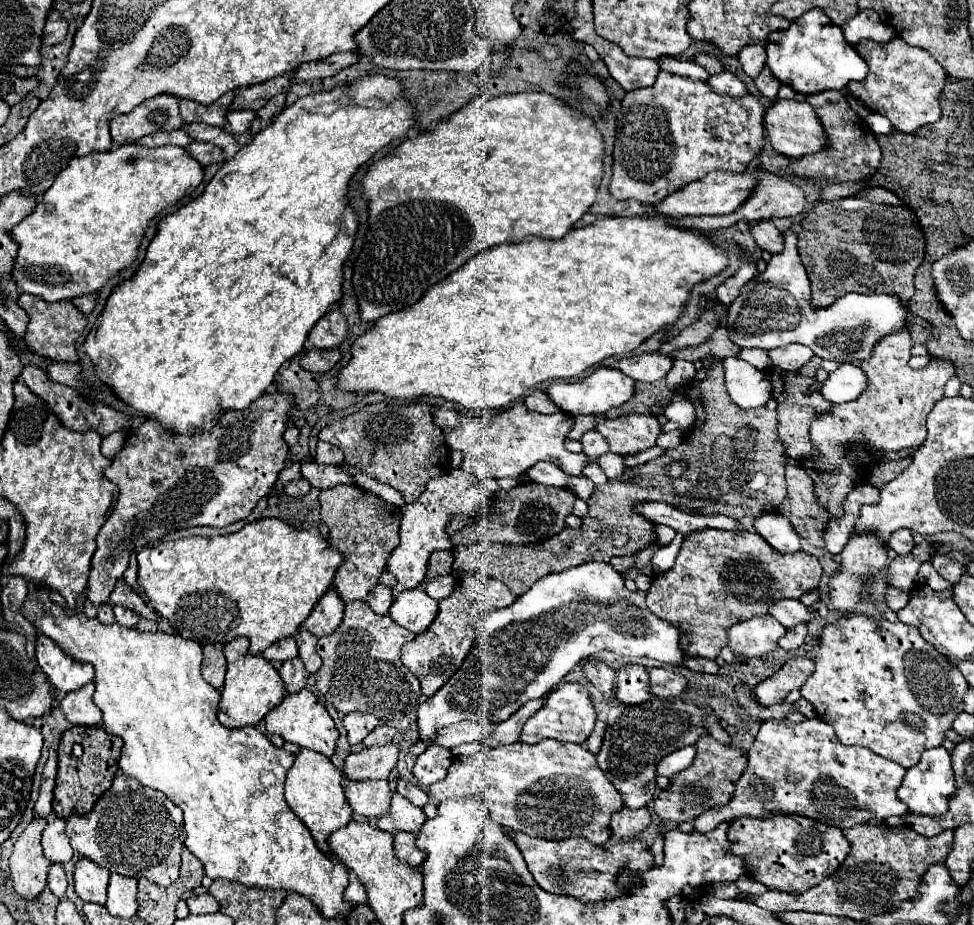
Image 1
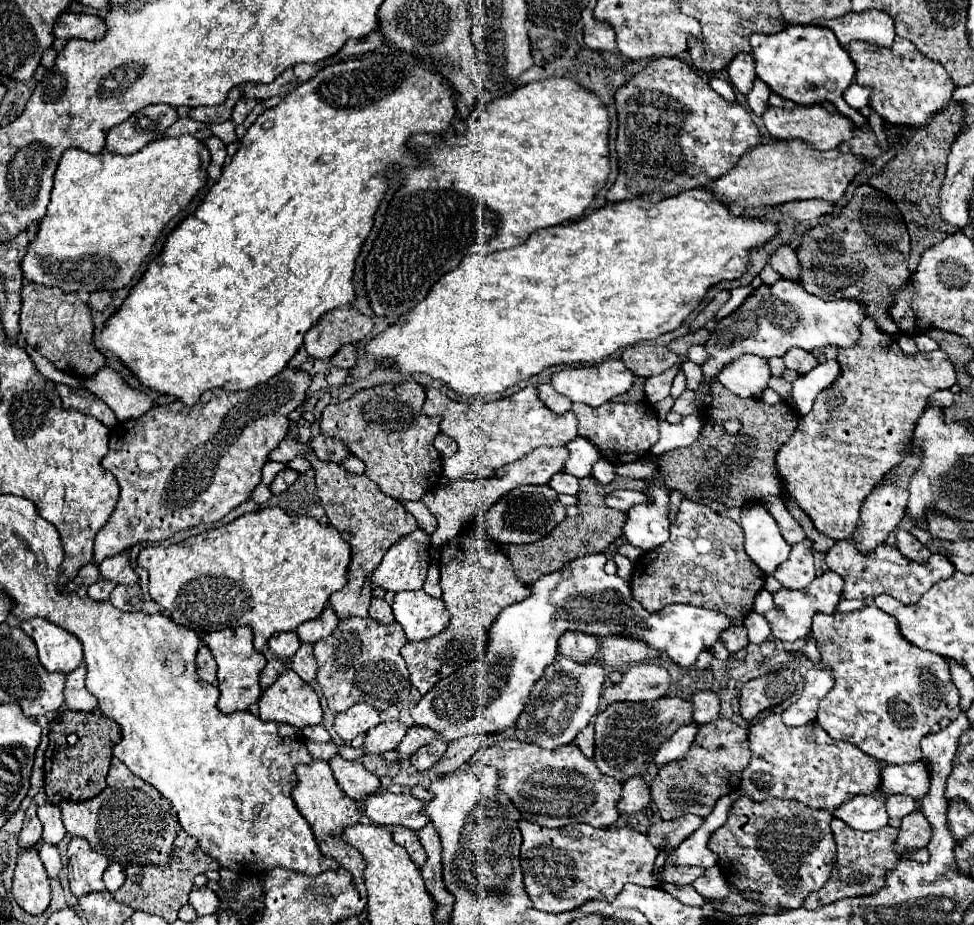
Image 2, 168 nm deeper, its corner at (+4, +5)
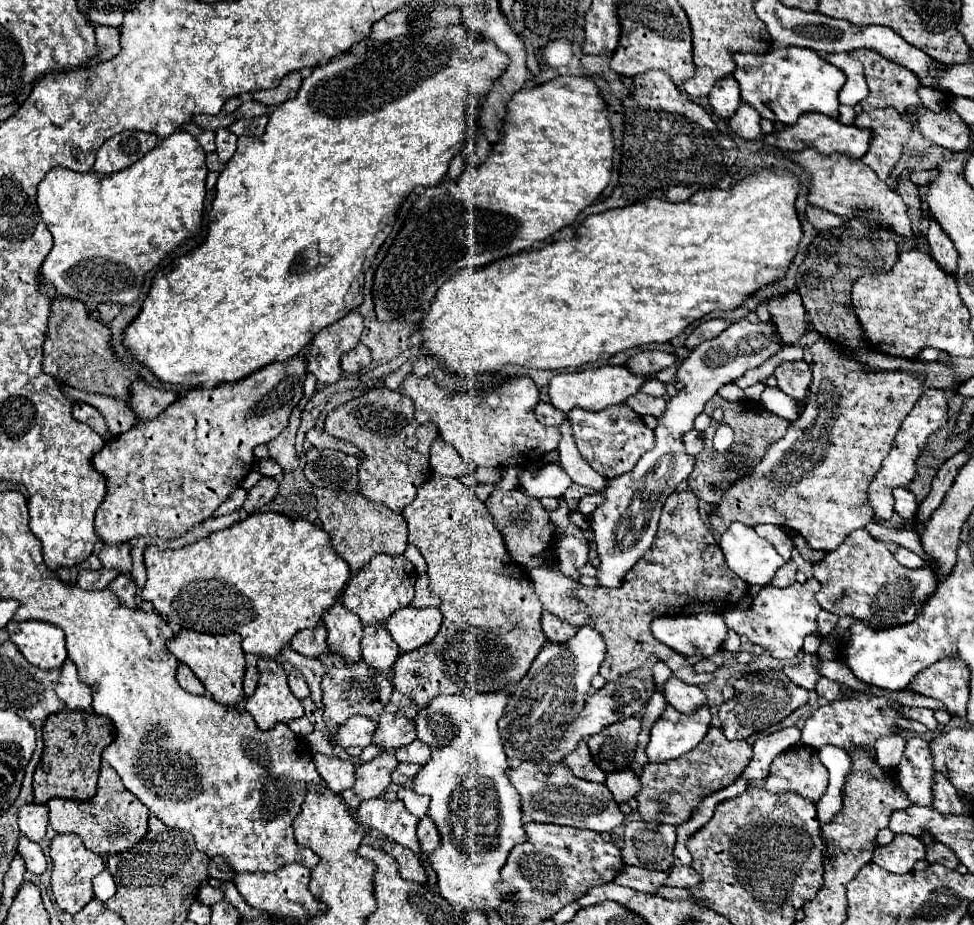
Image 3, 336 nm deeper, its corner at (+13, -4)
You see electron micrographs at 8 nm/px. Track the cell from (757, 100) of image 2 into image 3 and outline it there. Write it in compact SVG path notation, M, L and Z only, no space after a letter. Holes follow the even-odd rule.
M741 103L739 111L735 111L735 115L729 119L729 127L733 133L737 133L743 139L757 139L761 135L761 127L759 127L759 113L755 111L755 107Z

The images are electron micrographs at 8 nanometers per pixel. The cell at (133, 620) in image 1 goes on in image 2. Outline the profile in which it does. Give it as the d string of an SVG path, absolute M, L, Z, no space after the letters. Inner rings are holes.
M118 584L110 594L110 602L124 612L136 612L136 610L142 610L144 598L138 584L132 584L132 586Z

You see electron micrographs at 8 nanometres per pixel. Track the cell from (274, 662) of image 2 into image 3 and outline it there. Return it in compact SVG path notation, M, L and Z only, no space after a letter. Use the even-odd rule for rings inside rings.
M247 667L245 679L243 679L243 693L245 693L245 699L253 695L257 683L259 683L259 671L257 671L255 667Z

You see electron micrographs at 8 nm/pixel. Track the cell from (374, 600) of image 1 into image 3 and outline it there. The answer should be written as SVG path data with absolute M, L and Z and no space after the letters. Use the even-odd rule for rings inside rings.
M383 625L363 627L363 639L361 639L363 661L367 661L377 671L391 675L397 655L399 655L399 649Z

